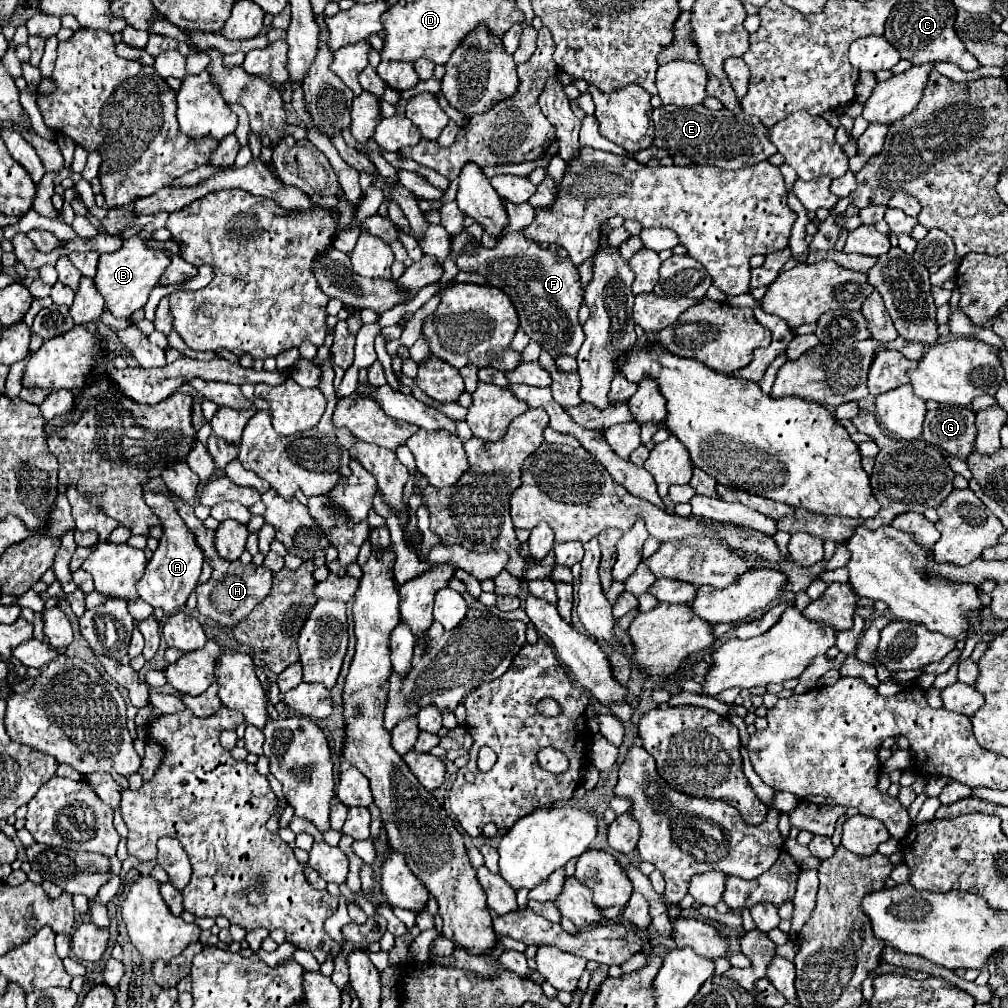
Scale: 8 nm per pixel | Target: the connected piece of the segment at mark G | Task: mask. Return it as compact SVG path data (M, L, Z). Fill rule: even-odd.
M940 406L938 410L930 410L924 420L924 432L922 438L938 446L940 450L948 452L954 458L966 460L972 450L974 450L974 440L976 440L976 426L974 426L974 410L970 406Z

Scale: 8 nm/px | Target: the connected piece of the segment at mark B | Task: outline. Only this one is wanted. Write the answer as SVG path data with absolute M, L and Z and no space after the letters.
M130 236L122 242L122 248L112 254L100 254L98 274L94 278L98 292L104 296L106 306L116 318L130 318L138 308L148 302L152 288L158 284L160 276L166 272L170 256L164 250L154 250L140 236Z

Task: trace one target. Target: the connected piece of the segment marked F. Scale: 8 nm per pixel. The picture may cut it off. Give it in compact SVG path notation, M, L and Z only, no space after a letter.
M466 232L452 238L452 252L458 254L456 262L460 270L478 272L488 278L490 286L504 290L518 312L522 330L538 342L542 350L552 356L576 356L584 342L584 332L578 322L578 310L584 304L578 268L568 258L560 258L556 252L544 250L538 242L526 238L524 232L510 232L502 236L492 250L476 246L468 254L464 252L466 244L470 244Z

